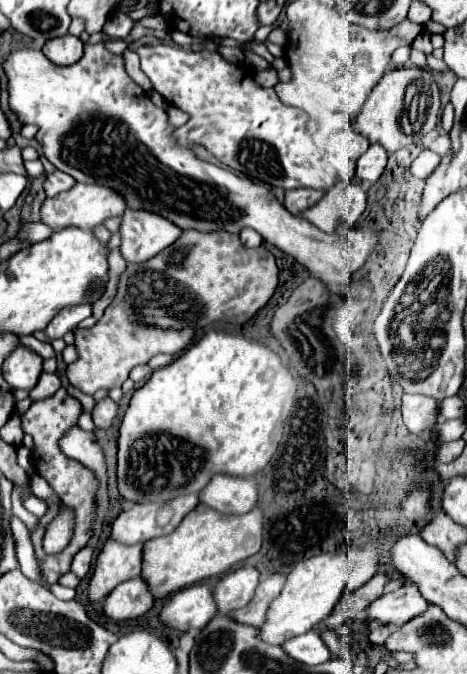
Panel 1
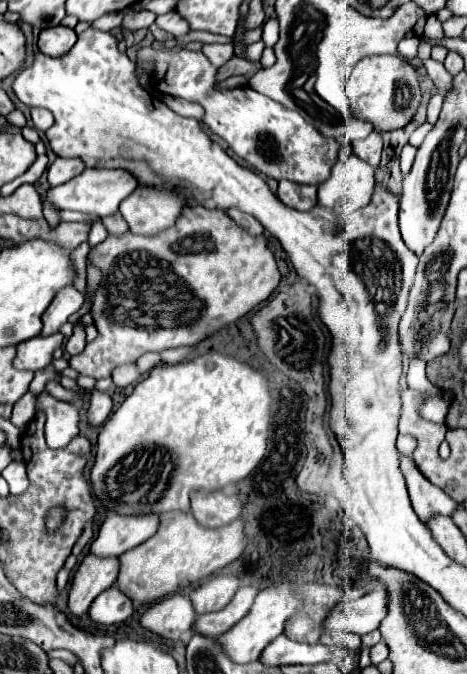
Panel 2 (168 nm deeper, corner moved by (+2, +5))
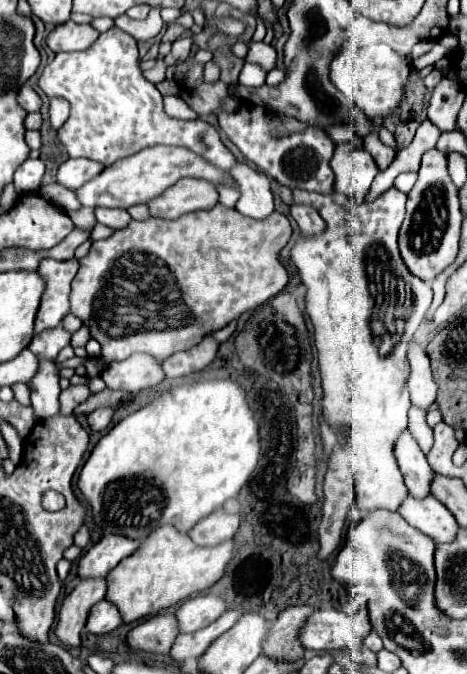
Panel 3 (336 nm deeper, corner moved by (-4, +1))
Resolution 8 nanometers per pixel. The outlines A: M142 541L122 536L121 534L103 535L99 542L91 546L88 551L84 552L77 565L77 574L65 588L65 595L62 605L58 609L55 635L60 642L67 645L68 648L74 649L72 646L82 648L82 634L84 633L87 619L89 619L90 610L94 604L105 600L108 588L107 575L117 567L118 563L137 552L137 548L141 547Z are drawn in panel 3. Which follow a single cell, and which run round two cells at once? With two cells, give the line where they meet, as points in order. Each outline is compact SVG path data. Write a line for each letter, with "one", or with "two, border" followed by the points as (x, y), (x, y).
A: two, border (78, 575), (92, 576), (106, 577)

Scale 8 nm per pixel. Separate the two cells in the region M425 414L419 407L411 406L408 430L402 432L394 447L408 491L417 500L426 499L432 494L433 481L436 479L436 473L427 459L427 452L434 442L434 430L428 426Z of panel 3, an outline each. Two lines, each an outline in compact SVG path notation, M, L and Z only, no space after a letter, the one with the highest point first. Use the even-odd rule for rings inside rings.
M413 405L409 411L408 427L410 435L416 439L418 447L427 453L433 446L433 428L427 424L426 413L419 407Z
M409 430L402 432L394 447L394 454L410 495L417 500L431 495L436 473L428 462L427 453L418 447Z

